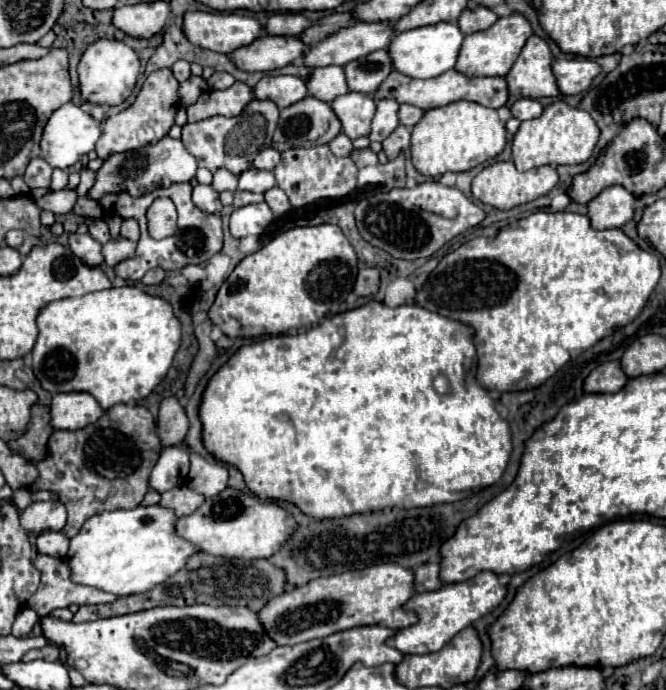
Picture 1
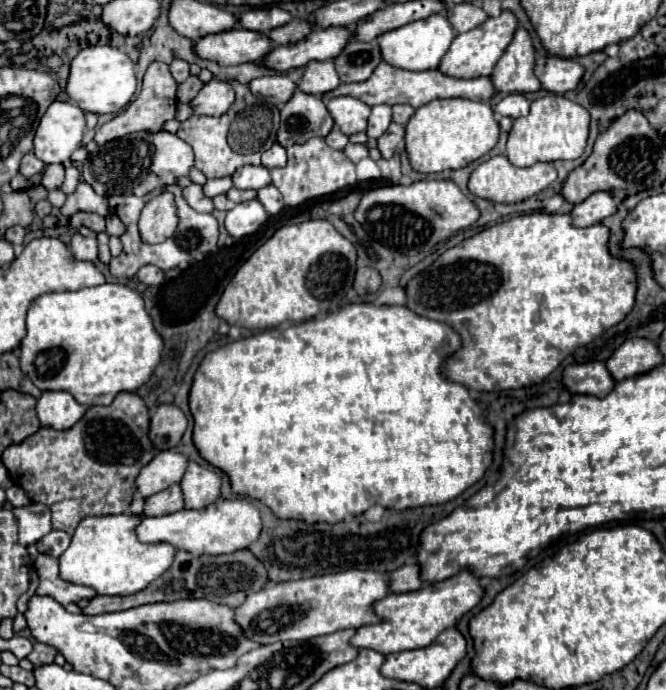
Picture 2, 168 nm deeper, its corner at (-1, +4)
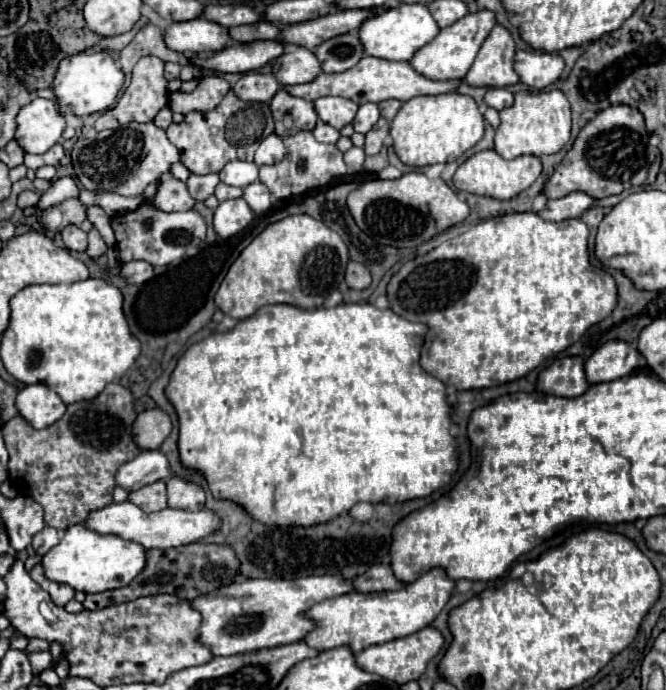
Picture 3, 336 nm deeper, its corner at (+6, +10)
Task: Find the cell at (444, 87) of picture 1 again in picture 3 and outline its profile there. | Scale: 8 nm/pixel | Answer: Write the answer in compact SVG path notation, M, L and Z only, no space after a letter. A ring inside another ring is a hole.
M365 55L353 69L347 69L345 73L321 73L317 75L313 81L309 83L301 83L301 85L287 85L283 87L289 95L301 97L305 101L315 101L319 97L325 95L339 95L339 97L347 97L355 103L381 103L385 99L397 99L397 101L409 101L411 97L417 95L441 95L441 93L451 93L457 89L461 81L431 81L423 75L419 75L407 61L387 61L387 59L379 59L379 57L371 57Z

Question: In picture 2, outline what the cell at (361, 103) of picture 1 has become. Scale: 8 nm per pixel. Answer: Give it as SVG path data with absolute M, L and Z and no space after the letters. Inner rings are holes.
M332 97L326 103L334 123L344 135L354 135L360 131L366 131L368 117L370 117L370 105L356 97Z

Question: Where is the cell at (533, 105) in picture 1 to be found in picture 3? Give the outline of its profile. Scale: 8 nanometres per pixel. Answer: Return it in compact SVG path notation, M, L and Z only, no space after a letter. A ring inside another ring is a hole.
M487 89L483 101L485 101L489 107L501 111L501 109L513 105L513 93L511 93L509 89Z

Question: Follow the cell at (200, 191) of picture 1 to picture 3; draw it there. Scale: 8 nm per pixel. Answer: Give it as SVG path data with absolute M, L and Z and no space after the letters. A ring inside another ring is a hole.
M167 175L161 177L161 183L157 187L155 197L149 199L147 203L153 205L159 211L165 211L165 213L189 211L195 205L193 197L189 197L187 185L183 181L179 181L179 179L175 179L175 177L167 179Z

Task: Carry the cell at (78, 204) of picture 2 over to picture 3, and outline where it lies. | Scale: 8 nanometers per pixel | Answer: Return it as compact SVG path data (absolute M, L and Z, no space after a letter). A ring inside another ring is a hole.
M61 177L61 179L51 181L51 187L45 193L41 193L41 199L39 199L37 207L39 209L49 209L49 207L53 207L53 205L57 205L65 199L77 197L77 195L79 195L79 189L73 183L73 179L71 177Z

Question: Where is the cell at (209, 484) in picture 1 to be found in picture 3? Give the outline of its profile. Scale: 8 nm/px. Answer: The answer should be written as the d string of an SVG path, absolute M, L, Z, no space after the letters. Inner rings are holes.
M171 477L167 481L167 499L171 509L183 511L201 511L205 505L205 493L199 485L185 483L183 479Z

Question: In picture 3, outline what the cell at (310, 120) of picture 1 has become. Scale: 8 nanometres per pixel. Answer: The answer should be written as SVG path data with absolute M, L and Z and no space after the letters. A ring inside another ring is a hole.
M279 89L271 99L271 113L275 119L275 133L287 137L299 131L311 131L317 123L317 113L311 101L293 97Z

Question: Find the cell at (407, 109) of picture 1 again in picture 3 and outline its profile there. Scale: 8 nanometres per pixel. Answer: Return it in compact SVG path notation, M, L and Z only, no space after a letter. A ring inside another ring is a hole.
M395 99L381 101L381 103L379 103L379 113L381 113L381 117L385 117L387 121L391 121L391 119L397 115L399 107L401 107L401 101L395 101Z

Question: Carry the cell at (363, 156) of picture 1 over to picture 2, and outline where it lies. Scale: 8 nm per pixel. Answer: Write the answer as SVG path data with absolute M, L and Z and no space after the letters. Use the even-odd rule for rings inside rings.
M348 143L348 147L344 149L344 153L348 155L348 159L352 163L358 163L360 159L368 157L368 147L366 145L356 145L356 143Z

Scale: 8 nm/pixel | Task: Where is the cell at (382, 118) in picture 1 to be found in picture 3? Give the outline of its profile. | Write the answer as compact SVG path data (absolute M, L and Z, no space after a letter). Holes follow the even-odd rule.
M363 103L353 119L353 127L357 133L367 133L379 119L379 109L375 103Z

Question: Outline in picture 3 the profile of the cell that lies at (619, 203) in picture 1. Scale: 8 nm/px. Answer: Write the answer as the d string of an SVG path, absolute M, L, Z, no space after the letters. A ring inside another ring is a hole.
M569 193L561 199L549 199L545 207L539 211L539 217L545 221L565 221L581 217L593 205L593 199L587 193Z

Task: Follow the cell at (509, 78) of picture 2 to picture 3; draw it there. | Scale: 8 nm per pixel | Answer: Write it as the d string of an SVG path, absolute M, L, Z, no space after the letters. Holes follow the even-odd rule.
M495 25L483 41L471 69L463 77L473 87L507 87L519 81L513 71L515 41L503 25Z

